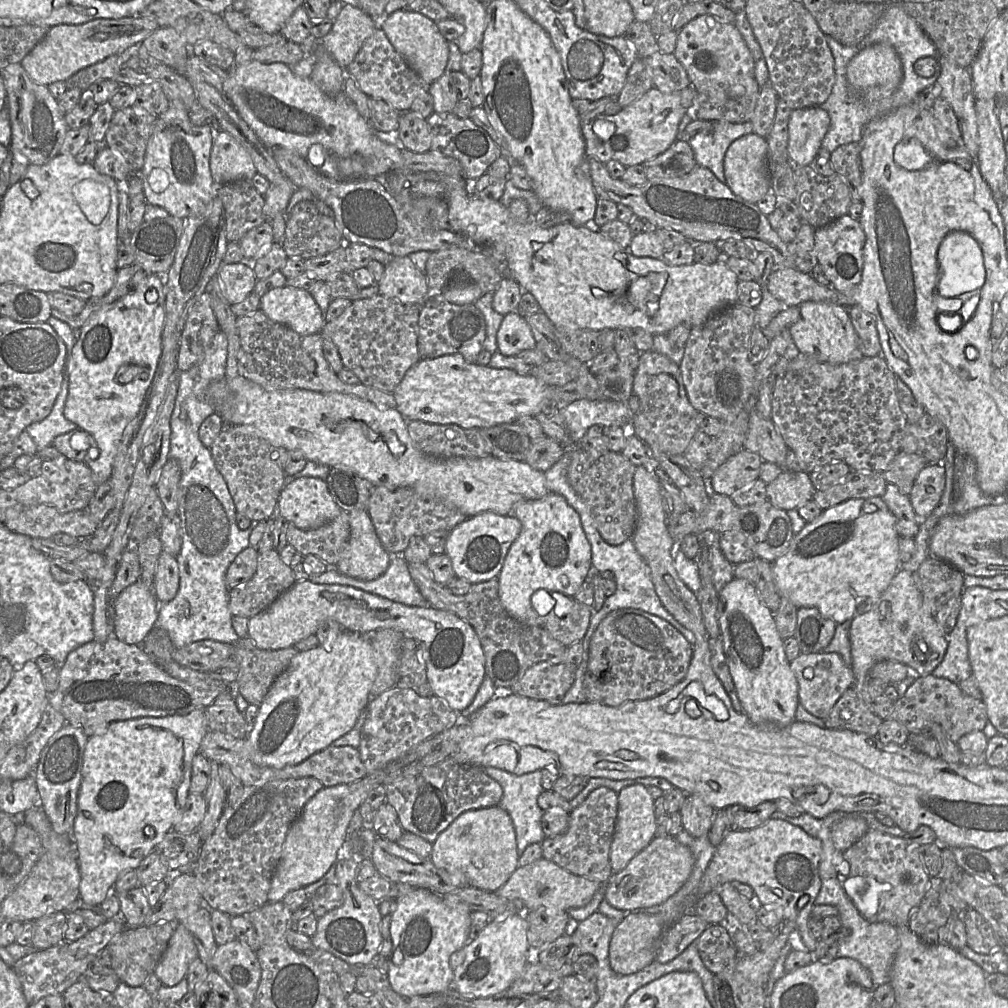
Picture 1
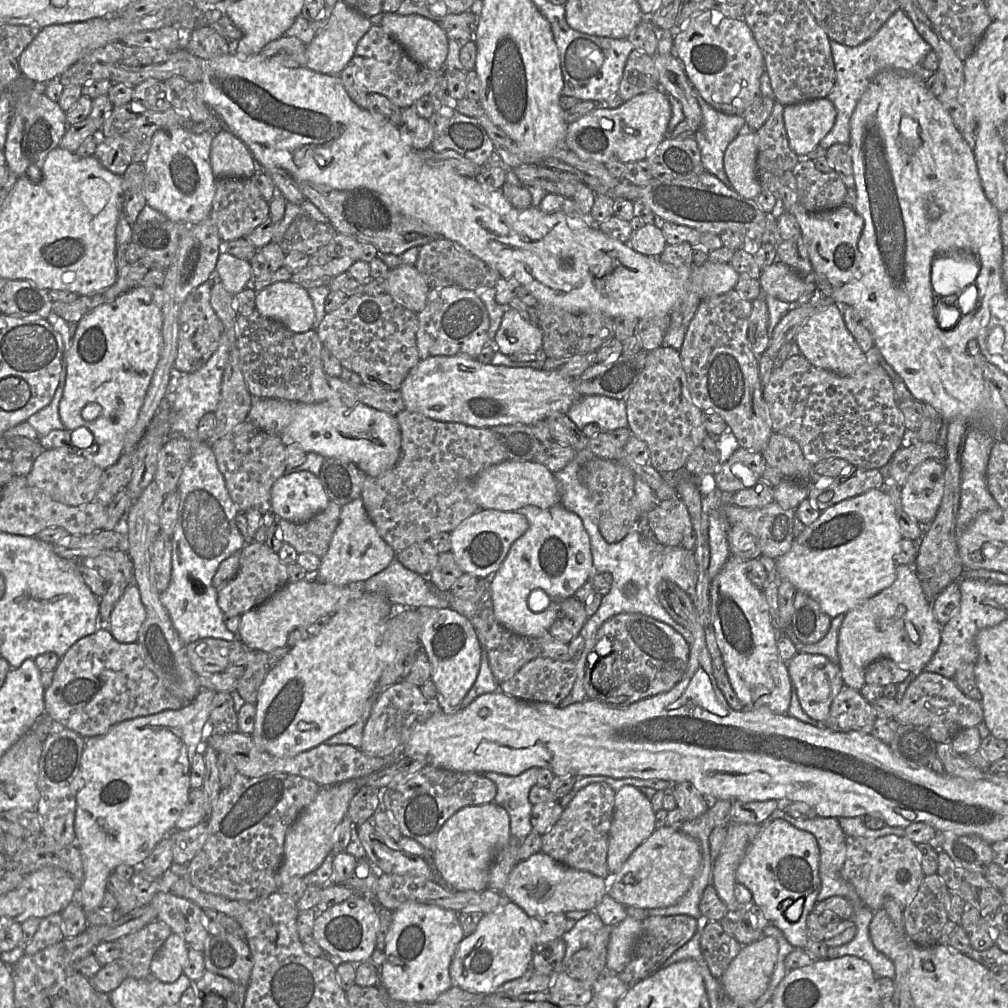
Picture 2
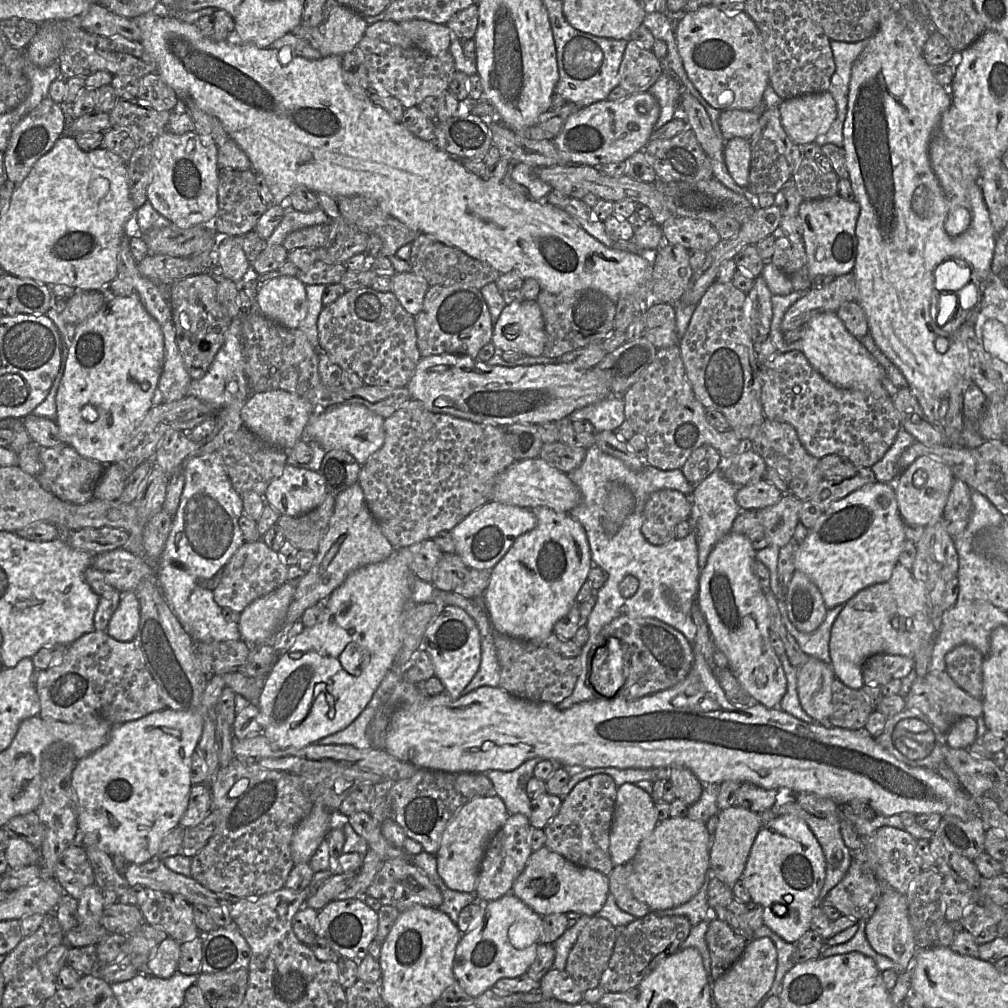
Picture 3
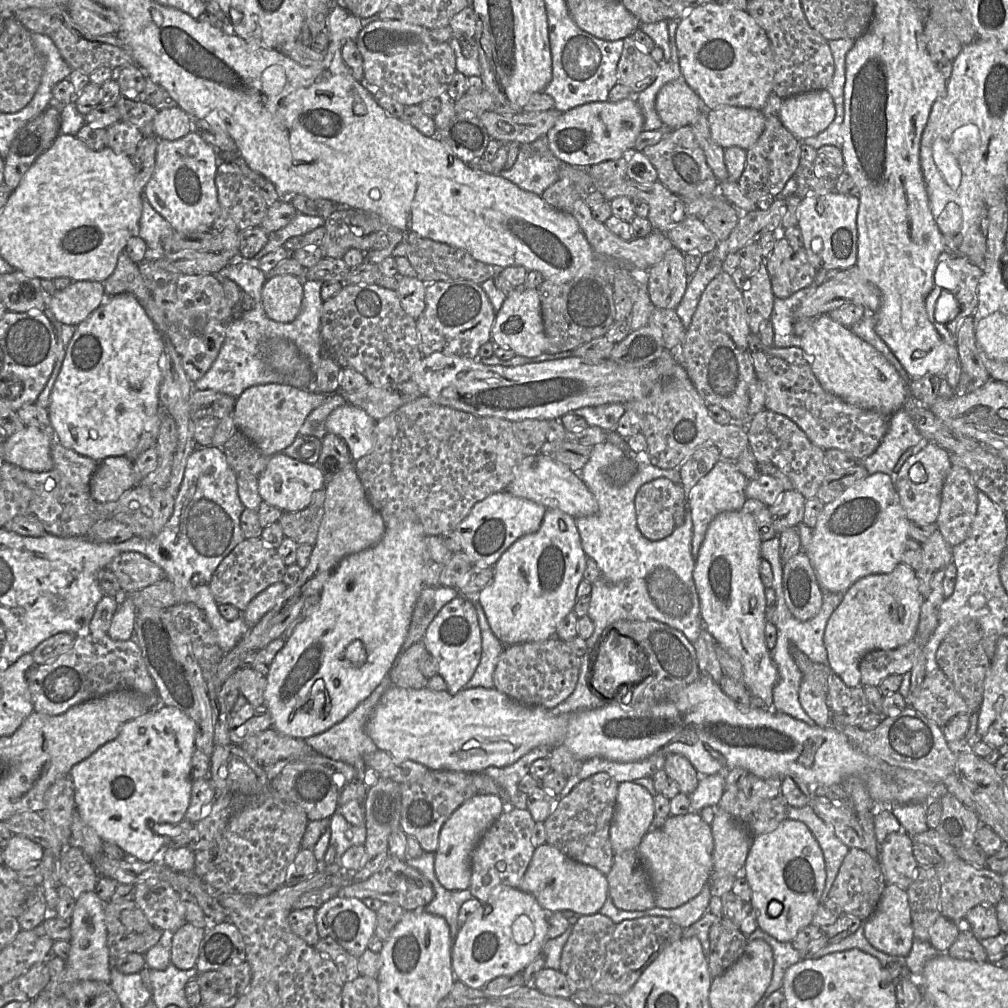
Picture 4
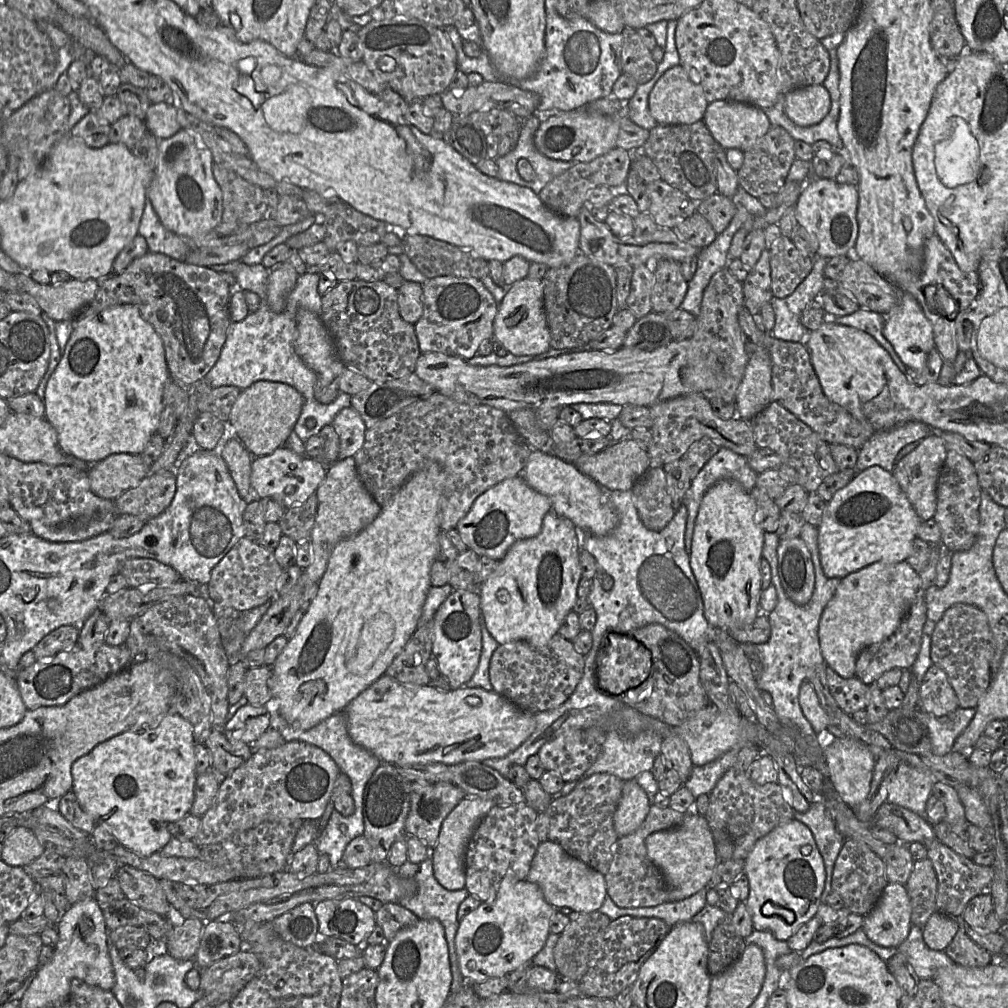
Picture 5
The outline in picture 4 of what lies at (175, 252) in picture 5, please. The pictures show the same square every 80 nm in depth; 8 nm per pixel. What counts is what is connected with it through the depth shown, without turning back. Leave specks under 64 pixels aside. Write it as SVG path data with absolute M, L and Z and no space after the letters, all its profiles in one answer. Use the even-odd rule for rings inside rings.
M143 195L142 214L139 220L139 236L146 242L145 260L156 261L162 259L166 253L162 246L162 239L174 231L171 224L164 219Z

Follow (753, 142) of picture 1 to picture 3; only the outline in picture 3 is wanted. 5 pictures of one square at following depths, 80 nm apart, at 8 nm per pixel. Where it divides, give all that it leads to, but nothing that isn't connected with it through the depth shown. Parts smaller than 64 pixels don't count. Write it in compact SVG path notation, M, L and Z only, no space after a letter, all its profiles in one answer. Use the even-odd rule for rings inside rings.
M735 137L725 142L724 160L727 170L735 183L747 188L751 161L751 145L749 139Z

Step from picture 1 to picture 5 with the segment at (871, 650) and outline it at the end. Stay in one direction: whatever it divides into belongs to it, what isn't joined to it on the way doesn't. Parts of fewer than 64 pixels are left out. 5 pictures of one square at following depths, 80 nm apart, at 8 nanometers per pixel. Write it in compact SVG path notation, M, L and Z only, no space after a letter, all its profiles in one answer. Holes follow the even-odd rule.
M907 561L896 564L875 562L841 579L819 622L819 642L825 663L842 678L856 676L856 660L860 652L891 636L920 595L923 593L919 573Z

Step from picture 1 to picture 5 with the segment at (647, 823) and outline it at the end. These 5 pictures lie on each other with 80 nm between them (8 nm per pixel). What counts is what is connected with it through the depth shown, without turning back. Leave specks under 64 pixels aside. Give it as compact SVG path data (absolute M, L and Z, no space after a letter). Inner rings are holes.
M635 779L624 782L613 818L614 829L619 838L633 833L641 826L651 804L647 793Z

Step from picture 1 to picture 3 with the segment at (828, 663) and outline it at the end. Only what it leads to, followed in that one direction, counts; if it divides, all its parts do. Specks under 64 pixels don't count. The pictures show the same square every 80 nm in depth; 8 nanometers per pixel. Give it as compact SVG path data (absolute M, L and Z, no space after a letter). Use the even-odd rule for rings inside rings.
M814 657L797 668L797 690L801 707L819 724L827 724L832 713L832 684L836 679L830 664Z

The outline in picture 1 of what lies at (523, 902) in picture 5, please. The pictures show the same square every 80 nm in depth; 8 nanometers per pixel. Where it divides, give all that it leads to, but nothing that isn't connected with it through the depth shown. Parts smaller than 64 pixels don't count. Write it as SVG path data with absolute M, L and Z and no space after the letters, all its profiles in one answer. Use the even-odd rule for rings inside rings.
M519 914L503 921L490 921L479 936L451 956L453 988L464 997L485 998L506 991L523 973L530 948L529 923Z

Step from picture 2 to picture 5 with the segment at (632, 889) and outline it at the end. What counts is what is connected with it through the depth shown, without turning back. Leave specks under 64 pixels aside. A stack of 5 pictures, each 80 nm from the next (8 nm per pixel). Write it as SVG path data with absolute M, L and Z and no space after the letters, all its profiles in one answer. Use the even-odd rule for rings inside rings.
M693 810L678 826L650 834L645 843L648 856L666 881L668 901L683 900L707 887L719 862L708 821Z

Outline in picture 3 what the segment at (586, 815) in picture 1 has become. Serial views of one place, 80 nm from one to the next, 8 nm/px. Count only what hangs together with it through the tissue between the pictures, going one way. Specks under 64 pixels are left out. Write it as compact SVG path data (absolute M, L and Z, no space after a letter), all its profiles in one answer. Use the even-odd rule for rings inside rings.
M595 774L578 782L563 799L558 813L544 828L547 848L570 862L607 876L614 868L609 843L618 786L608 774Z

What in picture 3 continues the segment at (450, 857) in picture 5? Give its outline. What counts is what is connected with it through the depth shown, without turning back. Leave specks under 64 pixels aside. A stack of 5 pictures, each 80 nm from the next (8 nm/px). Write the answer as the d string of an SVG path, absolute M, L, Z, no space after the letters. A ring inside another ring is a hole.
M496 794L477 797L464 804L447 822L437 853L437 871L450 889L475 893L479 870L488 842L504 825L509 812Z

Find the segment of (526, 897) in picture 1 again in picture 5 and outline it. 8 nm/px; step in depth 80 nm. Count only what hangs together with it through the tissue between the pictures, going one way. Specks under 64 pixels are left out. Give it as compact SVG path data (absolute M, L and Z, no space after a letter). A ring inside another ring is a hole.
M549 839L538 846L526 880L537 884L545 900L552 906L569 907L579 913L599 910L608 894L602 873L569 855L559 844Z

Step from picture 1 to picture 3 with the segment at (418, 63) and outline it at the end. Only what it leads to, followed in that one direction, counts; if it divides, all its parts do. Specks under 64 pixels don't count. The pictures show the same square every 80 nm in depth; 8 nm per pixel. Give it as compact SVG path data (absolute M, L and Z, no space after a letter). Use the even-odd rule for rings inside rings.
M419 19L402 21L399 24L404 34L419 49L432 56L447 51L451 40L456 38L446 24Z

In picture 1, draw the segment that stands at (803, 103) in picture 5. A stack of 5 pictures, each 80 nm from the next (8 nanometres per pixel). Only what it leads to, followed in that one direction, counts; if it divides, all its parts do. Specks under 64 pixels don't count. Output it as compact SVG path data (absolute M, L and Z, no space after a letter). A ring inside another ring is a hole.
M820 106L793 109L788 122L788 155L791 164L810 165L830 126L830 116Z

